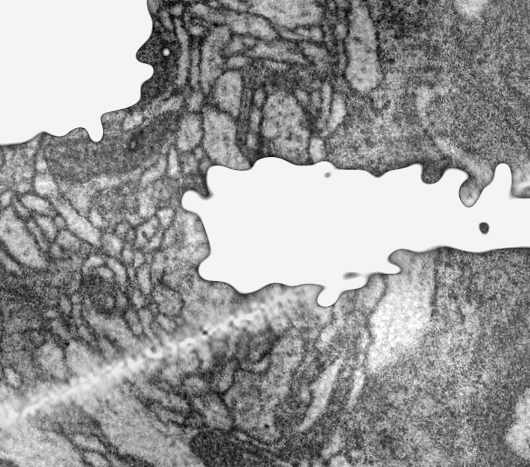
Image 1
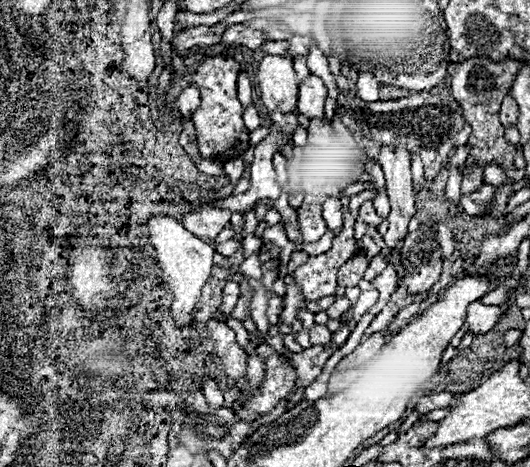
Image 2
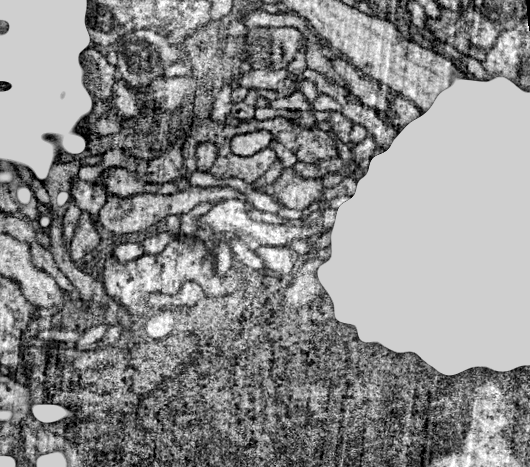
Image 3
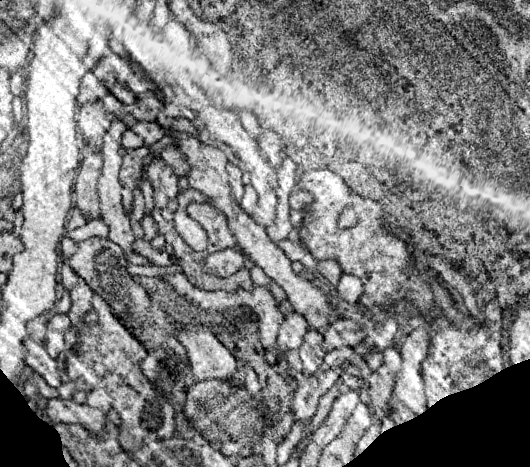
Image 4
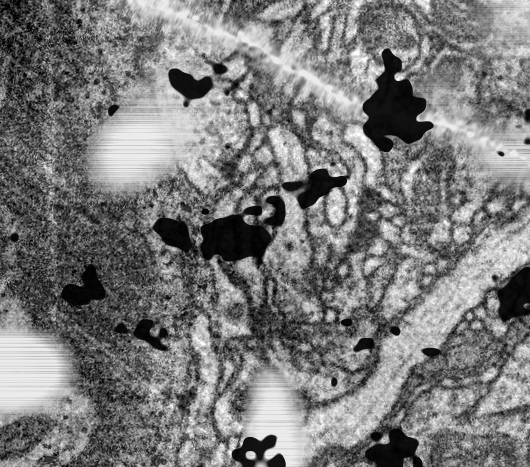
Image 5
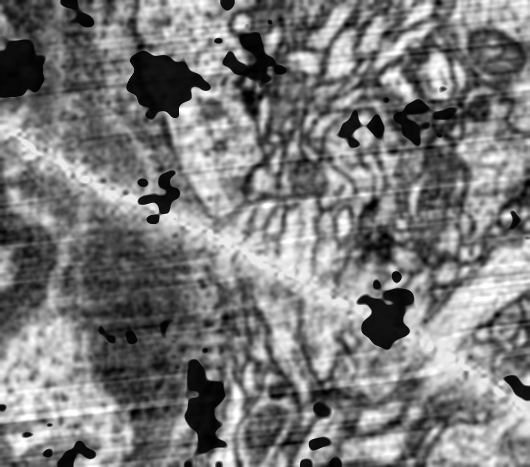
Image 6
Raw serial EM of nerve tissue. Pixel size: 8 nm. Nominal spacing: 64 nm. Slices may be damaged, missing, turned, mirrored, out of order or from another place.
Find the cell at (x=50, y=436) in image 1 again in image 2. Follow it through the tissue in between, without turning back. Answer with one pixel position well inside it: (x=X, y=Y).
(x=505, y=400)

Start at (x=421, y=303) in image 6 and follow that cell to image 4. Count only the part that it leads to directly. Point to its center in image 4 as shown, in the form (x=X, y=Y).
(x=86, y=202)

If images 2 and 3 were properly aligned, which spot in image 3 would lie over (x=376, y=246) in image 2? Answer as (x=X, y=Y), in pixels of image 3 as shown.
(x=274, y=97)

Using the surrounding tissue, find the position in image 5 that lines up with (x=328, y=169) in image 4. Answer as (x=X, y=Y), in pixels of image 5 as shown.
(x=186, y=181)

